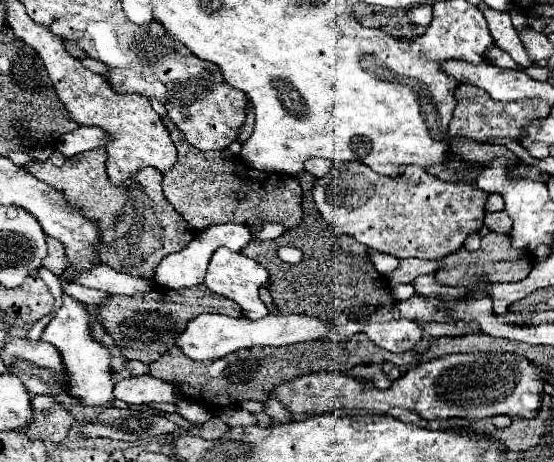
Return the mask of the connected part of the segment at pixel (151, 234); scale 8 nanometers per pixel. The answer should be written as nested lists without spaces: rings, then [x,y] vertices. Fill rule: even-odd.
[[[94,149],[68,157],[62,167],[56,167],[50,161],[34,161],[26,167],[26,171],[60,189],[88,219],[98,221],[102,233],[102,245],[98,245],[102,263],[116,271],[152,279],[156,265],[166,255],[186,247],[196,235],[196,231],[182,219],[182,215],[174,211],[174,207],[164,197],[160,185],[162,173],[158,169],[144,167],[126,183],[114,185],[106,175],[106,151]]]

